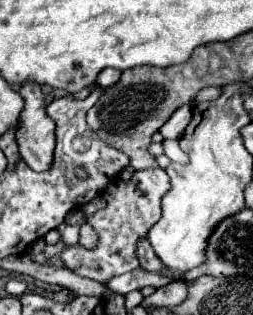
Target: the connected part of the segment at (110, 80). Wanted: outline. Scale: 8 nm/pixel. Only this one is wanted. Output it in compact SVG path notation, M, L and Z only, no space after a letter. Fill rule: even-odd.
M105 69L105 71L99 75L97 85L101 85L101 87L111 87L111 85L115 85L115 83L119 81L119 77L121 77L121 71L117 71L117 69Z

